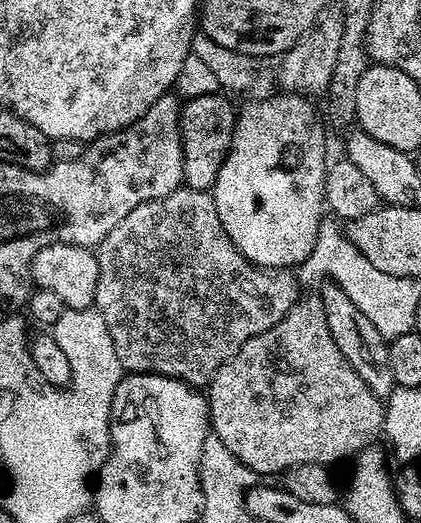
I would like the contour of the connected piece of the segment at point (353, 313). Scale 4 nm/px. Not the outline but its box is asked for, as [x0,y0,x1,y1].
[321,282,396,398]

